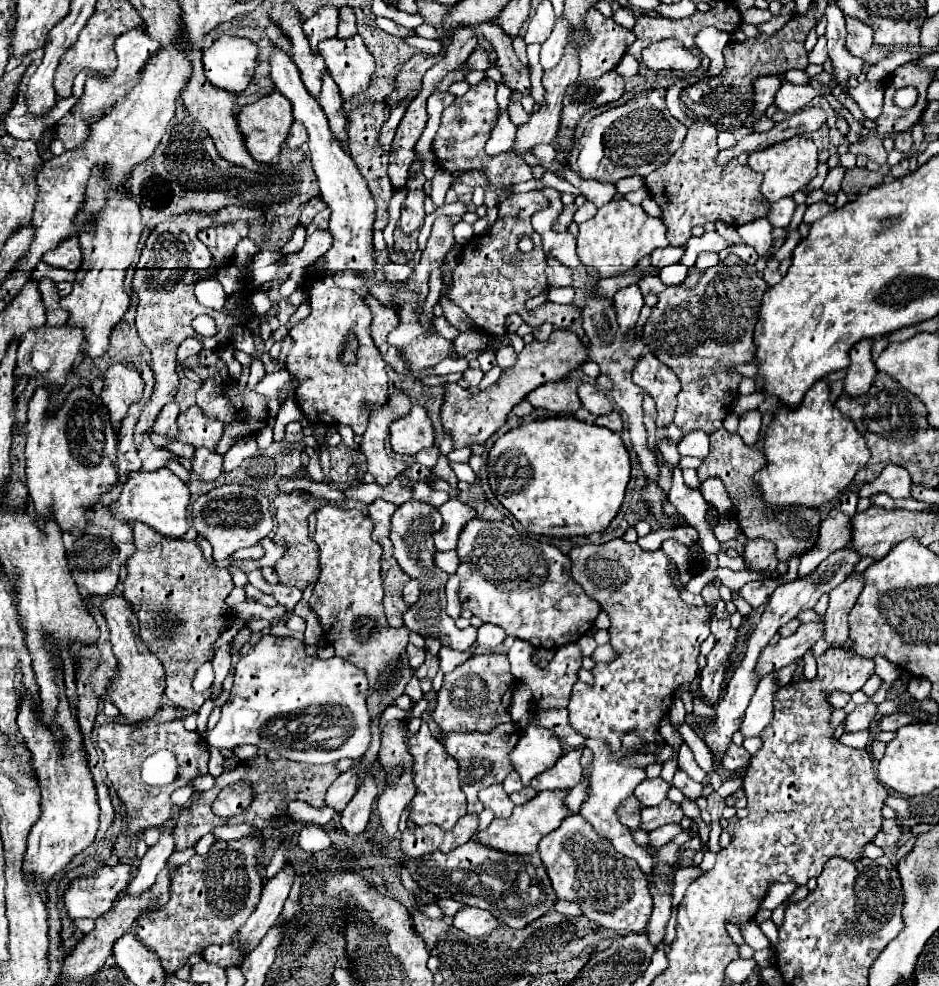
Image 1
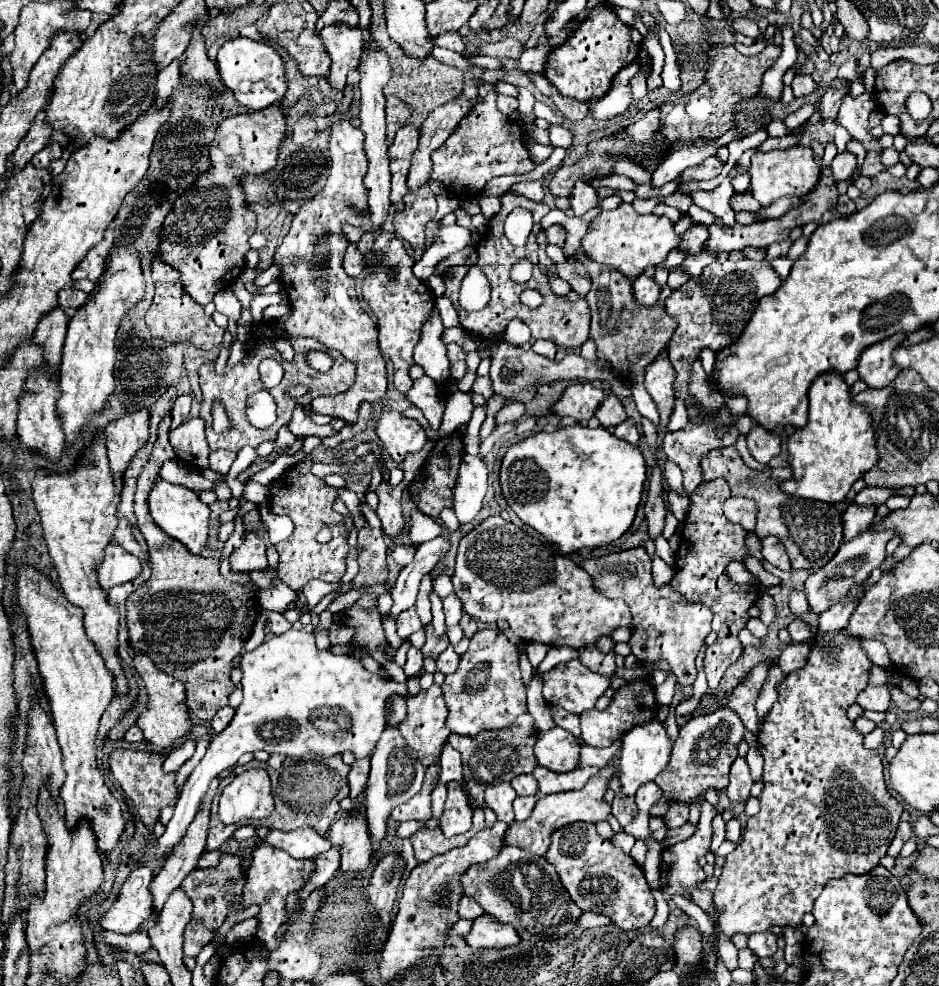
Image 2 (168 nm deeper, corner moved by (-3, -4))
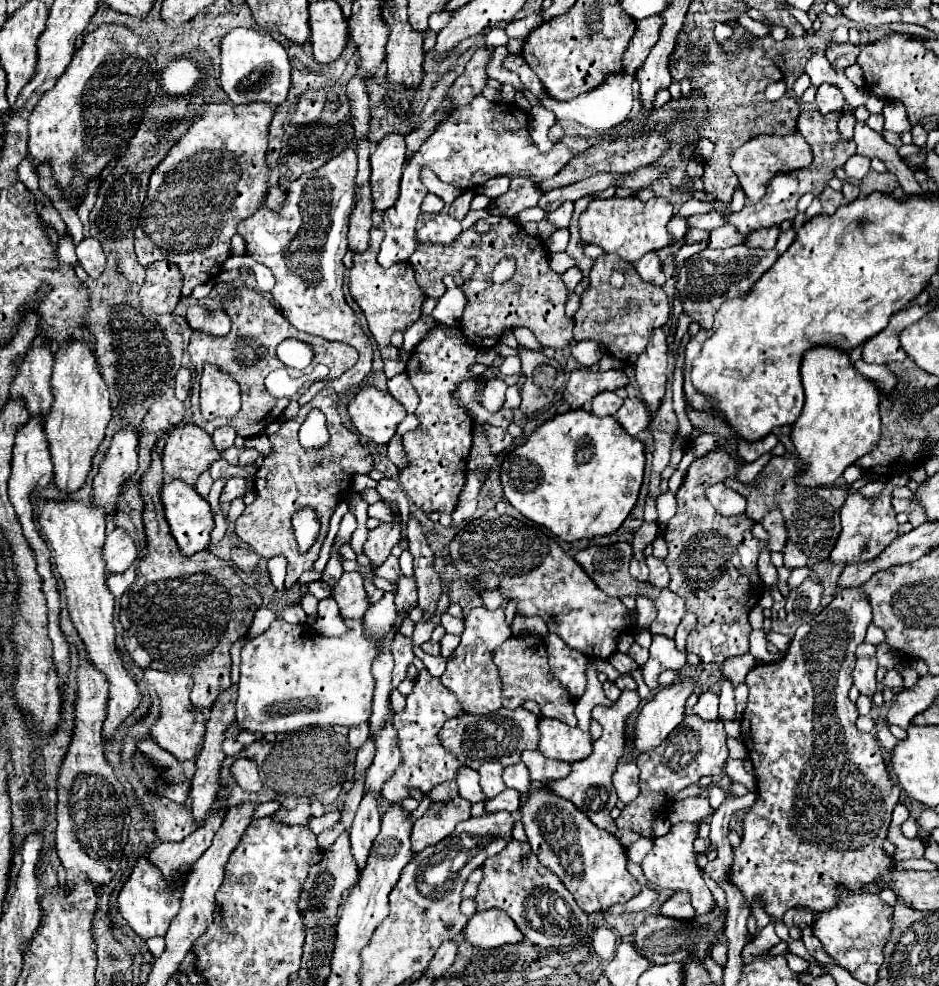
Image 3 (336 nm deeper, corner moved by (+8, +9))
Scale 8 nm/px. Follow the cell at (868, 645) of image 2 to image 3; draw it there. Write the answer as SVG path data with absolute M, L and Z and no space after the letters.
M871 623L867 629L864 641L877 646L885 641L885 633L881 628Z

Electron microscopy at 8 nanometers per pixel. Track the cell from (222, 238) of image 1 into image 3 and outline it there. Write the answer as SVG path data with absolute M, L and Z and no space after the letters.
M267 103L207 105L201 119L197 119L189 131L177 139L161 165L151 173L147 199L141 211L141 225L137 225L135 233L137 261L147 269L157 259L173 259L185 277L183 297L189 297L197 285L207 283L221 273L239 221L251 217L265 201L269 179L267 133L271 119L273 107Z

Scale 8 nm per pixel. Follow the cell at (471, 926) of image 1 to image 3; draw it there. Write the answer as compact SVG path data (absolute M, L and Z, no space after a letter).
M501 909L475 913L469 919L463 935L471 945L479 949L495 949L501 945L521 943L525 939L517 925L513 925L513 919Z

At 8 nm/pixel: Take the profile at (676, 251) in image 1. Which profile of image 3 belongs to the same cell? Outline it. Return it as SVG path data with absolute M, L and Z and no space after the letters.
M711 211L711 213L705 213L705 215L693 215L687 219L687 223L691 227L699 227L699 229L717 229L721 225L725 225L725 213L721 211Z

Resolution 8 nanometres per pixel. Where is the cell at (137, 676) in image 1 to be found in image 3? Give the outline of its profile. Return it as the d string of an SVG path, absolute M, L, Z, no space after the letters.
M145 669L145 677L155 687L161 699L161 717L151 729L153 739L159 743L159 747L175 755L179 761L195 759L197 747L205 737L206 726L203 713L199 717L199 711L195 711L195 707L189 701L189 693L193 689L193 677L189 677L187 673L163 673L155 669Z

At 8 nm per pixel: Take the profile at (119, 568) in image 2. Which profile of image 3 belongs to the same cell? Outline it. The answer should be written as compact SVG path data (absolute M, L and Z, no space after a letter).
M111 531L103 549L107 571L123 573L137 559L137 553L139 551L127 531Z

